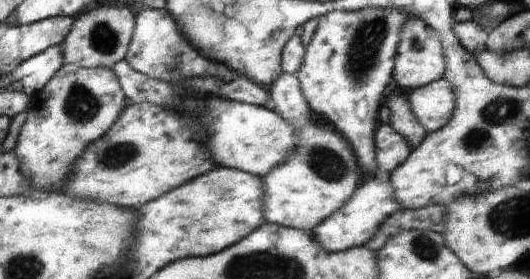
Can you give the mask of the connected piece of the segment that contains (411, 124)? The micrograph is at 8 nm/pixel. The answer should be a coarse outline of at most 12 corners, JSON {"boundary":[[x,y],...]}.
{"boundary":[[398,91],[386,103],[390,125],[413,148],[428,137],[409,97]]}

